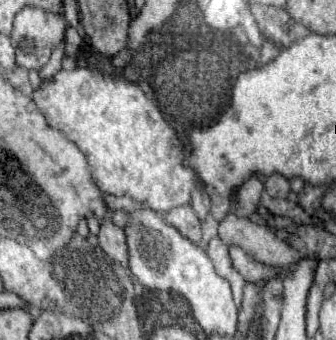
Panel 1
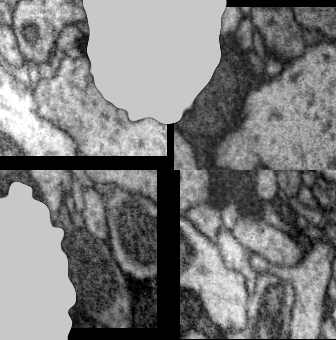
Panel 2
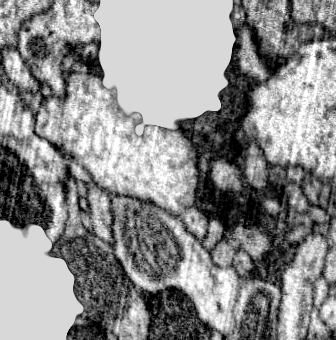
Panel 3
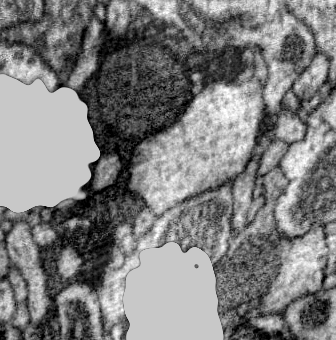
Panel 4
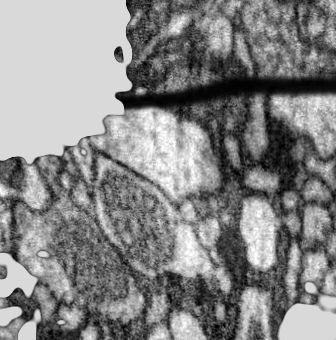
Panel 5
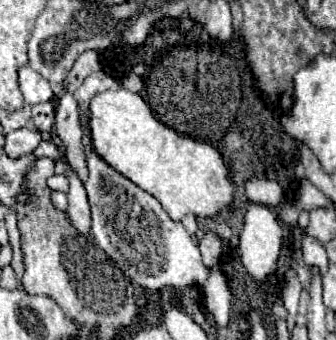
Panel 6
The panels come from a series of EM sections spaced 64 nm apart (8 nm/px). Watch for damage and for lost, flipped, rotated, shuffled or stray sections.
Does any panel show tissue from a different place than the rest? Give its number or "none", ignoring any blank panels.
none

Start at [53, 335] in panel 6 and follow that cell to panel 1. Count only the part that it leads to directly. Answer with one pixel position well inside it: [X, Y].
[6, 334]

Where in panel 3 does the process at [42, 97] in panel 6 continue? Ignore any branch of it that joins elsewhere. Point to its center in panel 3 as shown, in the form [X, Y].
[14, 67]

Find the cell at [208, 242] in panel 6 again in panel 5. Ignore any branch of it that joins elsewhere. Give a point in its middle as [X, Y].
[209, 230]

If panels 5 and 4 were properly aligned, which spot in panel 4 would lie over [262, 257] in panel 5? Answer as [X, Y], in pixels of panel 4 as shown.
[72, 265]

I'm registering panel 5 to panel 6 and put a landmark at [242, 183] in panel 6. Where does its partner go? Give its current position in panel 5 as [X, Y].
[240, 167]

